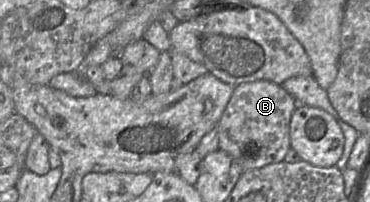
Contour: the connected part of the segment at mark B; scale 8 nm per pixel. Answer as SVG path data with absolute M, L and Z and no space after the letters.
M258 80L236 86L218 122L219 149L236 160L243 172L282 162L290 149L290 121L296 107L295 99L273 82Z

